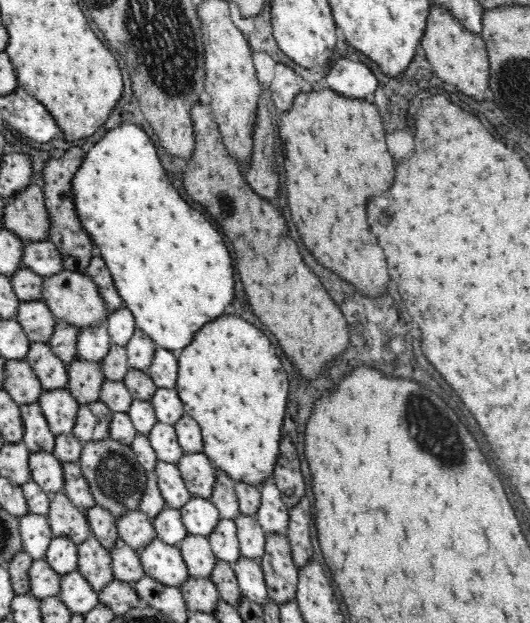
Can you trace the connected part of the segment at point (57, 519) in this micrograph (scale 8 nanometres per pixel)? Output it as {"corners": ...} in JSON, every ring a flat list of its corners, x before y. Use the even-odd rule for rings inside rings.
{"corners":[[63,491,51,495,47,520,54,537,67,538,79,545,92,536,85,511,75,506]]}

